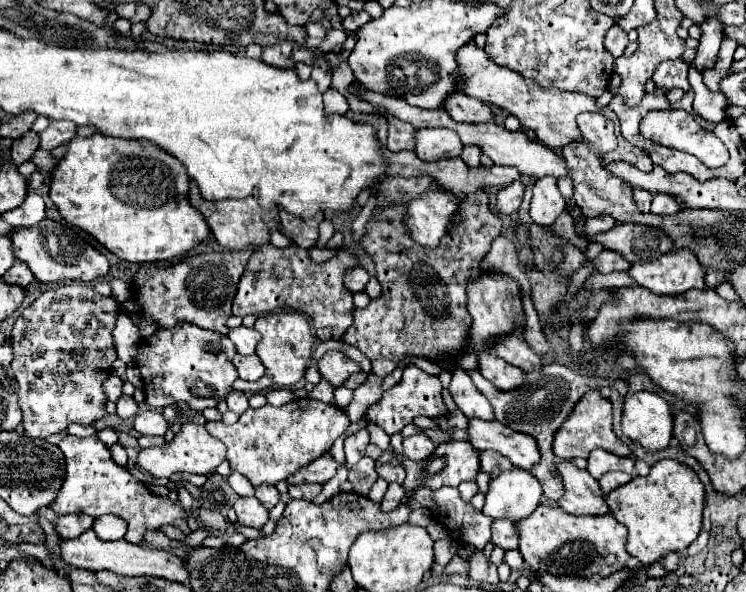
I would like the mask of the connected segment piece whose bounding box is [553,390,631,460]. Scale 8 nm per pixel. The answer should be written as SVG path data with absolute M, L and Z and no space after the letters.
M589 390L575 406L573 412L569 412L569 420L561 424L557 430L557 436L553 440L553 452L561 460L573 460L577 456L587 458L591 450L603 448L609 452L615 452L617 456L631 456L631 450L627 444L623 444L615 432L613 432L613 414L611 414L611 402L599 394L599 390Z

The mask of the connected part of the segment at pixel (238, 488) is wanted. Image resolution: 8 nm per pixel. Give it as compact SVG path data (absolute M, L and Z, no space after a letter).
M233 472L233 474L229 476L229 484L231 484L231 488L233 488L239 496L253 496L253 492L255 492L253 484L249 484L249 480L247 480L245 476L237 474L237 472Z

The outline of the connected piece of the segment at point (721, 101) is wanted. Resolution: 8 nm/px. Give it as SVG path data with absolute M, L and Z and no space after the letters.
M689 64L689 82L691 82L691 88L695 90L693 108L697 112L701 112L701 116L705 120L711 120L711 122L725 120L727 118L725 110L729 106L727 98L721 92L711 92L703 84L703 76L701 76L701 72L697 72L697 68L693 68L693 64Z

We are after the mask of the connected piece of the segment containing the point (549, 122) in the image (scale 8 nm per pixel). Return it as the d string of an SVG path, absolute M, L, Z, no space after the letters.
M475 40L467 42L463 48L459 48L457 52L457 74L455 74L455 88L471 98L477 98L485 104L493 104L497 108L507 110L511 116L515 116L525 128L533 130L537 140L553 150L563 148L565 144L571 142L579 142L581 134L577 128L577 114L581 112L601 112L605 114L609 120L613 120L617 124L617 116L613 110L609 108L597 108L595 106L595 98L585 96L585 94L573 94L573 92L561 92L557 88L543 88L533 80L523 78L521 74L517 74L515 70L503 68L493 64L485 50L477 48Z

